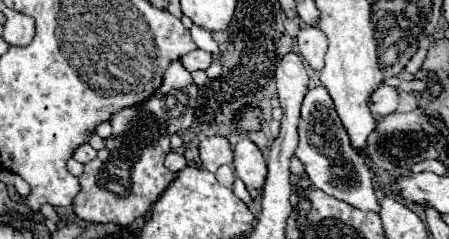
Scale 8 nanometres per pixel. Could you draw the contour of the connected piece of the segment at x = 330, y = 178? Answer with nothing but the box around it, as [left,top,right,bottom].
[295,85,381,211]

